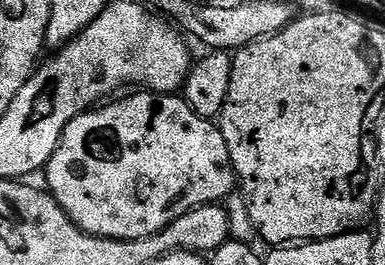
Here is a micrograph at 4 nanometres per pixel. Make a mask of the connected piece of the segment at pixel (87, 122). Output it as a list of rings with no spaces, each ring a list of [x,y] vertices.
[[[138,90],[135,91],[135,96],[130,96],[127,100],[122,100],[119,104],[110,104],[107,108],[105,106],[99,107],[97,110],[89,110],[82,113],[81,116],[76,117],[63,132],[62,140],[58,144],[58,148],[51,156],[51,160],[48,161],[44,169],[47,178],[48,191],[51,196],[53,196],[56,203],[58,203],[61,208],[68,214],[68,218],[74,225],[76,225],[80,231],[87,232],[89,236],[102,236],[106,240],[143,240],[149,236],[155,236],[157,232],[162,232],[168,227],[172,221],[176,218],[180,218],[188,210],[198,207],[199,204],[217,204],[219,202],[225,201],[225,196],[229,194],[230,191],[235,191],[236,188],[236,177],[234,174],[234,168],[230,164],[230,151],[228,150],[228,142],[224,142],[224,134],[222,133],[221,127],[213,119],[206,119],[200,117],[190,108],[186,100],[183,99],[181,95],[178,94],[159,94],[149,90]]]

